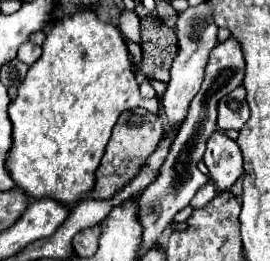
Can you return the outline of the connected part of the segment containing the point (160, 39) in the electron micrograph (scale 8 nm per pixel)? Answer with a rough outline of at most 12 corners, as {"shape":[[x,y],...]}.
{"shape":[[142,18],[144,78],[170,80],[176,32],[160,18]]}

